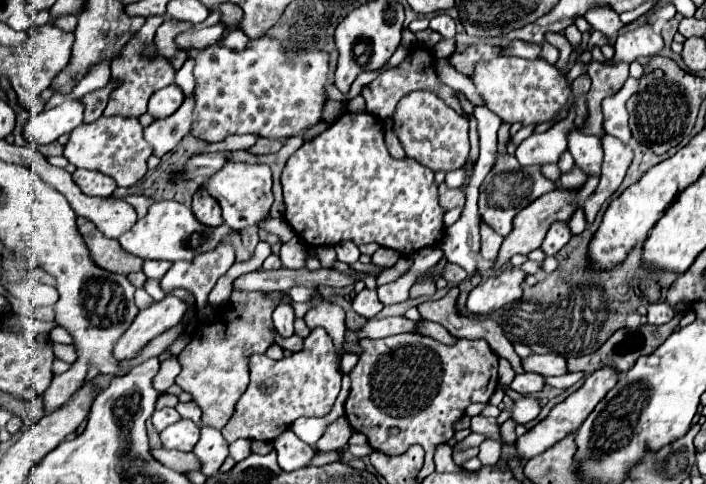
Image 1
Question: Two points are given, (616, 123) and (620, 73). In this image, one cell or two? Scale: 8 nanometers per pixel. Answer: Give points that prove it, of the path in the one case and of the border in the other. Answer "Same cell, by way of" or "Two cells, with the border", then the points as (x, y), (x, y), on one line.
Two cells, with the border (604, 133), (602, 101), (606, 97), (616, 95), (630, 77)

